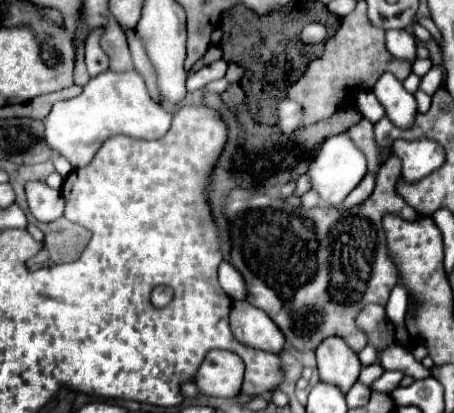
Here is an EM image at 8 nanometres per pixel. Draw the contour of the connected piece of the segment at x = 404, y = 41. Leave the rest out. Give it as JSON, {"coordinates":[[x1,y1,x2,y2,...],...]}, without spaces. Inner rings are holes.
{"coordinates":[[387,31,385,33,385,43,389,47,389,53,399,57,399,59,415,59,415,39,407,31]]}

